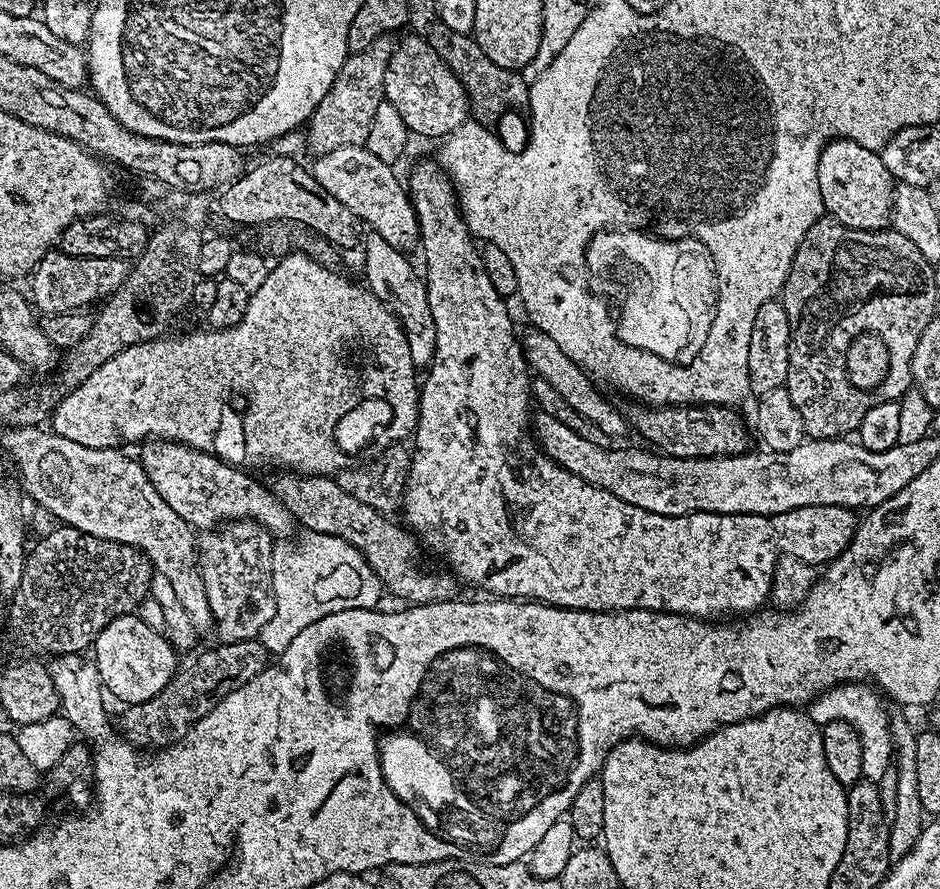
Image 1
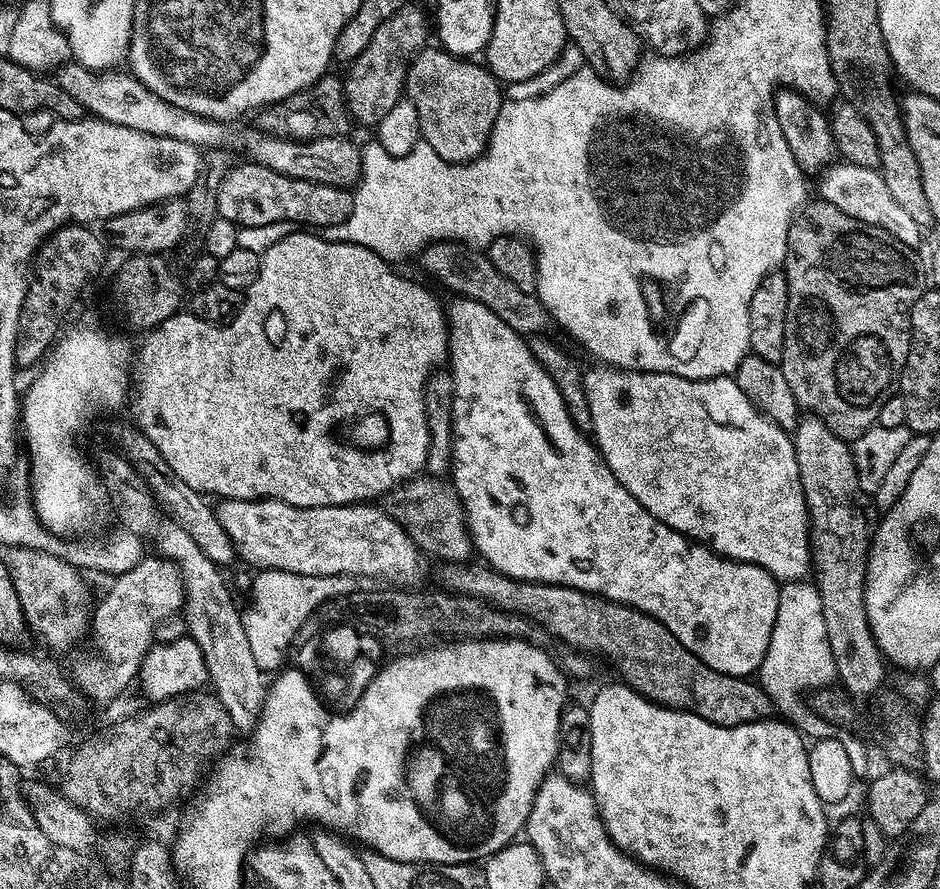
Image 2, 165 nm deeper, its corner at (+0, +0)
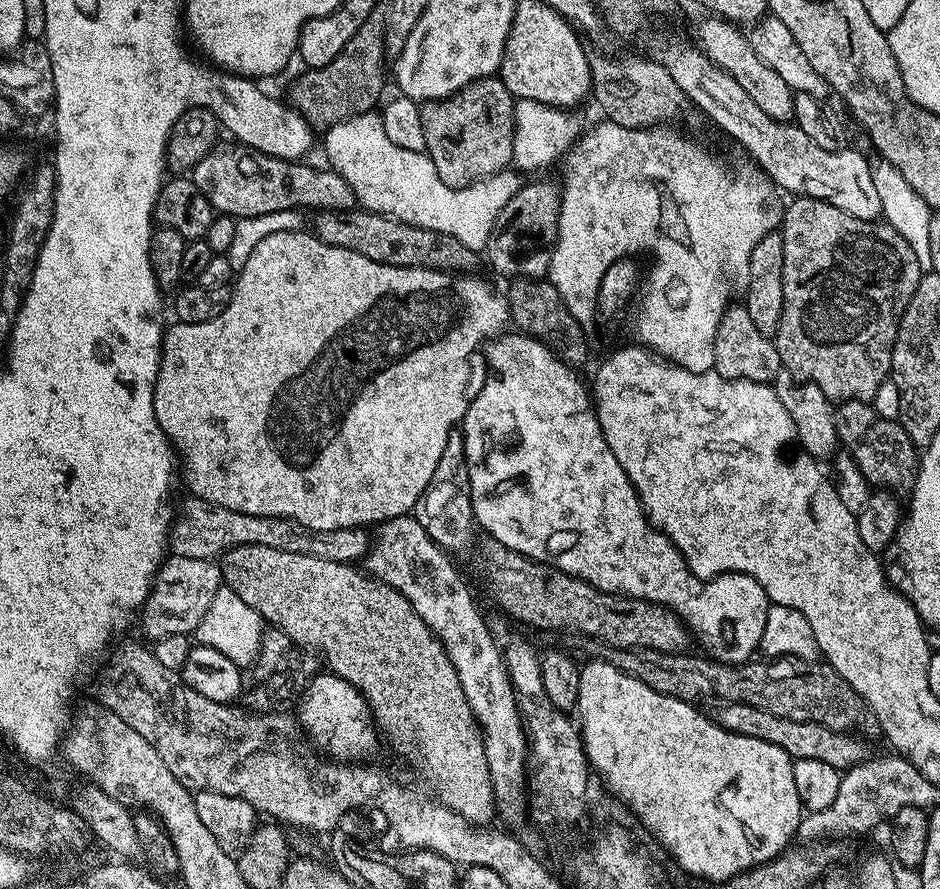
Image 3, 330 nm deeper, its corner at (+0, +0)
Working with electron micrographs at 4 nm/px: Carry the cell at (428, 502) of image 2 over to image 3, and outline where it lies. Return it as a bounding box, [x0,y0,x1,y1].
[484,538,690,653]

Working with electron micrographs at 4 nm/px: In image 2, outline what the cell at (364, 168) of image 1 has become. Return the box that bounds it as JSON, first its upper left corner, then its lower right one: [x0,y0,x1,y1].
[54,62,361,188]

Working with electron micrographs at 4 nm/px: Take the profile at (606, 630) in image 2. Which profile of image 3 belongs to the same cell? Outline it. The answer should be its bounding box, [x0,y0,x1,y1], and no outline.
[714,703,870,770]

